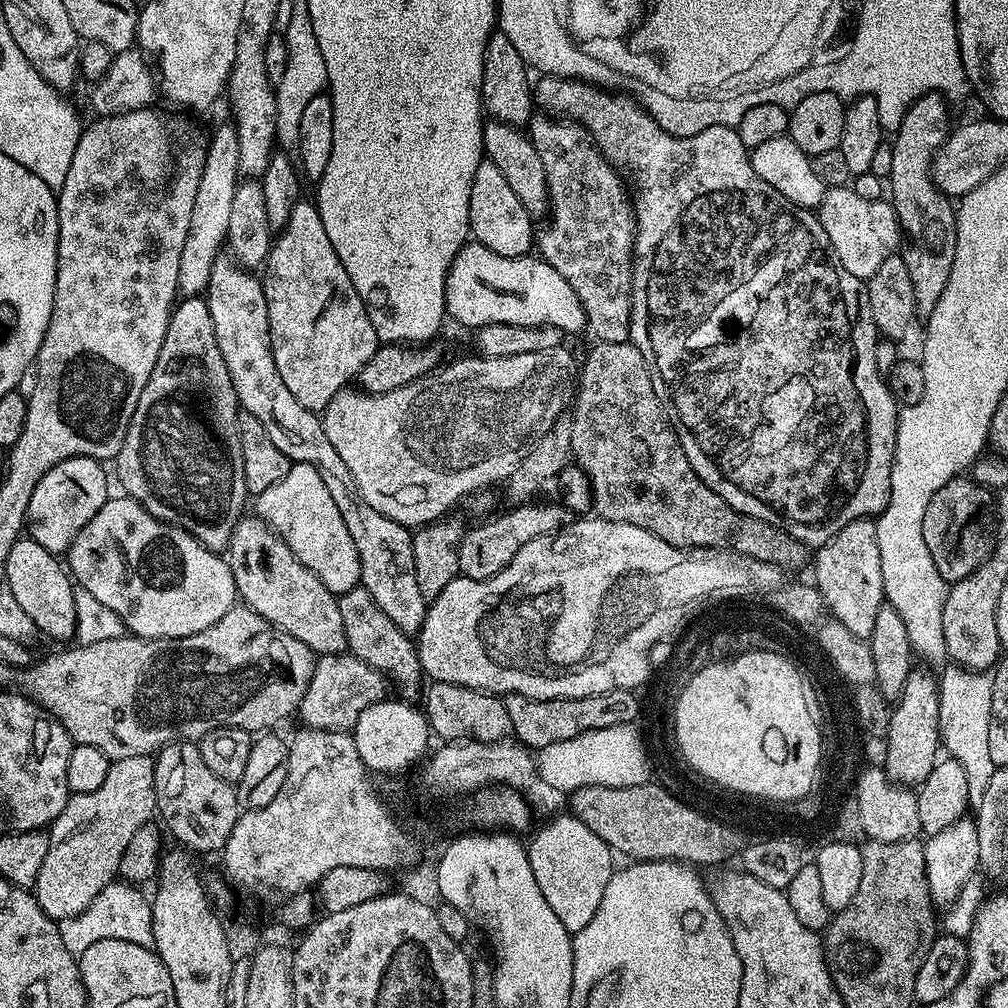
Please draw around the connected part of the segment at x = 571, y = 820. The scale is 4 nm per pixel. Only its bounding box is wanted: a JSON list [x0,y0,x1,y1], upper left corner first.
[526,814,614,933]

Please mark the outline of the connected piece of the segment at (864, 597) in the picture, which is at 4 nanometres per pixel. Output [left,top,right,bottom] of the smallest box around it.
[814,542,885,638]

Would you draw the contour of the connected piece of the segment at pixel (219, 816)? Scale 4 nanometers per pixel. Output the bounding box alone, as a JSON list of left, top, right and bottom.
[152,740,242,853]

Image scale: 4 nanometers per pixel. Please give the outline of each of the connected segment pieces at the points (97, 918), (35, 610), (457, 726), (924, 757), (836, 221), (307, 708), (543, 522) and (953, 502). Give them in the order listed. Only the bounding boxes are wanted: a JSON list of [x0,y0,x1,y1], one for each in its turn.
[[59,882,152,958],[2,538,76,641],[422,682,512,742],[883,666,942,786],[818,186,902,280],[298,654,390,732],[460,502,570,580],[922,474,996,585]]

